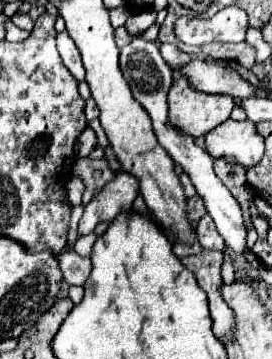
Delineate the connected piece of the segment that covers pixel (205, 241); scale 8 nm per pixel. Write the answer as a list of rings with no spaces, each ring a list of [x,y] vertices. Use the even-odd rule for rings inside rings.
[[[203,215],[201,217],[201,221],[197,225],[197,237],[199,237],[199,243],[205,249],[215,249],[215,251],[223,251],[225,249],[225,243],[223,243],[221,235],[217,233],[215,223],[211,221],[209,215]]]

